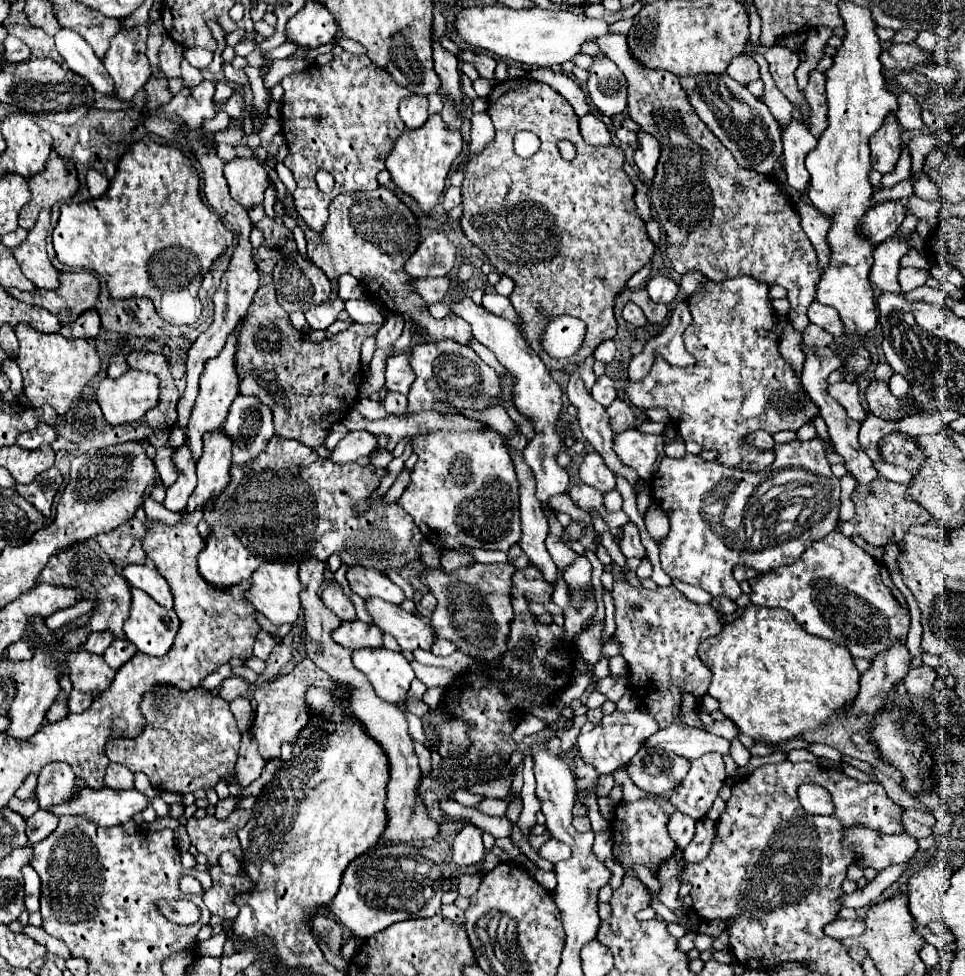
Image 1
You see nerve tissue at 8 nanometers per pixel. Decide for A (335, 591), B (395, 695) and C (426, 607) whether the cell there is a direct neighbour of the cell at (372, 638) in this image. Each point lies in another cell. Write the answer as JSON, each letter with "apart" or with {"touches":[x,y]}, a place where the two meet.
{"A":{"touches":[348,621]},"B":{"touches":[367,648]},"C":"apart"}

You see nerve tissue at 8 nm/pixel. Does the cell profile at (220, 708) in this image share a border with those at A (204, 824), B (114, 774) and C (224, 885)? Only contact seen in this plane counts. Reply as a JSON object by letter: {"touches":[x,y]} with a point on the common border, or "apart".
{"A":"apart","B":{"touches":[124,765]},"C":"apart"}

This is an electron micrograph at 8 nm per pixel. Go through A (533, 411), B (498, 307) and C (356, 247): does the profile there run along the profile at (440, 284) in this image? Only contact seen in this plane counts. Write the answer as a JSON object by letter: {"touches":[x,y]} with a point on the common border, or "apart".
{"A":{"touches":[438,302]},"B":"apart","C":{"touches":[418,292]}}

